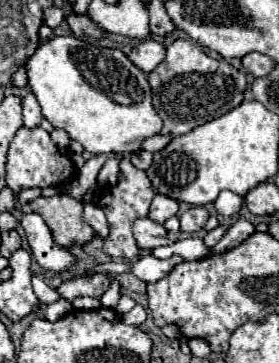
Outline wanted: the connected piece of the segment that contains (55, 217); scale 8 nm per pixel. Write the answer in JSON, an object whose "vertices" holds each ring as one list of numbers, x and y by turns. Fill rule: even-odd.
{"vertices":[[56,194,52,198,36,198,28,202,22,212,38,212,48,224,52,238,58,246,84,246,94,238,94,230,82,222,82,202,68,194]]}

